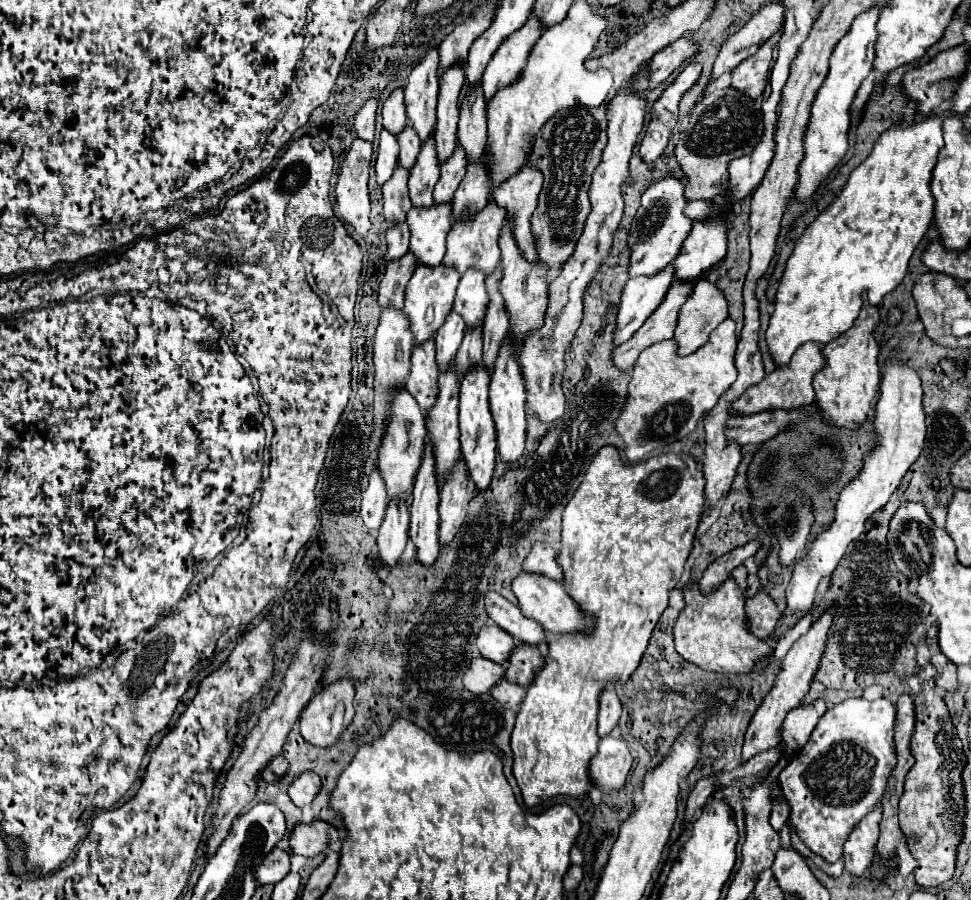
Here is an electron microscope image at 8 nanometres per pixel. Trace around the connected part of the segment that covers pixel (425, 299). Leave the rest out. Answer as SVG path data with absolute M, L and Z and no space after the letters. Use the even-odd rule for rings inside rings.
M440 265L440 267L416 267L412 279L408 281L406 301L404 301L404 313L410 321L410 333L414 335L414 345L422 345L424 341L434 339L436 331L444 325L444 321L450 315L452 305L454 305L458 281L460 281L460 275L456 275L456 271L452 271L452 267L444 267L444 265ZM428 309L434 311L432 323L426 323L426 319L424 319Z

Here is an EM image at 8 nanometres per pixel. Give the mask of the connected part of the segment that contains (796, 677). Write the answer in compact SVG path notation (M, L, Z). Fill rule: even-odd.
M826 611L816 623L812 623L810 631L804 637L800 637L790 647L790 651L786 653L786 657L782 661L782 671L778 673L774 689L762 701L762 705L758 707L758 711L754 713L754 717L752 717L750 725L748 725L744 747L742 747L742 761L748 761L750 757L754 757L754 755L778 745L780 729L782 729L782 723L784 723L788 711L800 707L804 703L804 697L806 697L808 689L810 689L810 679L814 677L816 667L820 663L820 655L824 651L824 641L826 641L826 631L828 631L828 627L832 623L832 617L834 617L834 611Z

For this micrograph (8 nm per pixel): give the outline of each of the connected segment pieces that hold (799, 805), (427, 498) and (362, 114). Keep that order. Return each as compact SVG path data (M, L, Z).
M846 699L830 707L814 727L808 743L780 773L780 789L792 803L788 825L814 853L834 863L862 817L882 805L888 777L896 767L896 707L890 699Z
M428 445L424 451L420 475L416 475L416 487L414 487L414 501L410 507L410 539L416 545L416 561L424 567L432 567L438 559L440 545L438 545L438 483L436 475L432 471L432 455L428 455Z
M370 99L356 115L354 119L354 129L358 139L362 141L372 141L374 139L374 121L376 121L376 101Z

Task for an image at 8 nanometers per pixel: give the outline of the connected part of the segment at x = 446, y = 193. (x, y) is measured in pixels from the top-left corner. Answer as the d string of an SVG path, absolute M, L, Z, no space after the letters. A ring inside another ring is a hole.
M456 147L452 159L448 159L448 163L444 167L440 167L440 181L434 187L436 205L444 205L444 203L452 201L452 195L454 195L456 187L460 185L460 181L464 179L464 173L466 173L464 151L460 151L460 147Z

